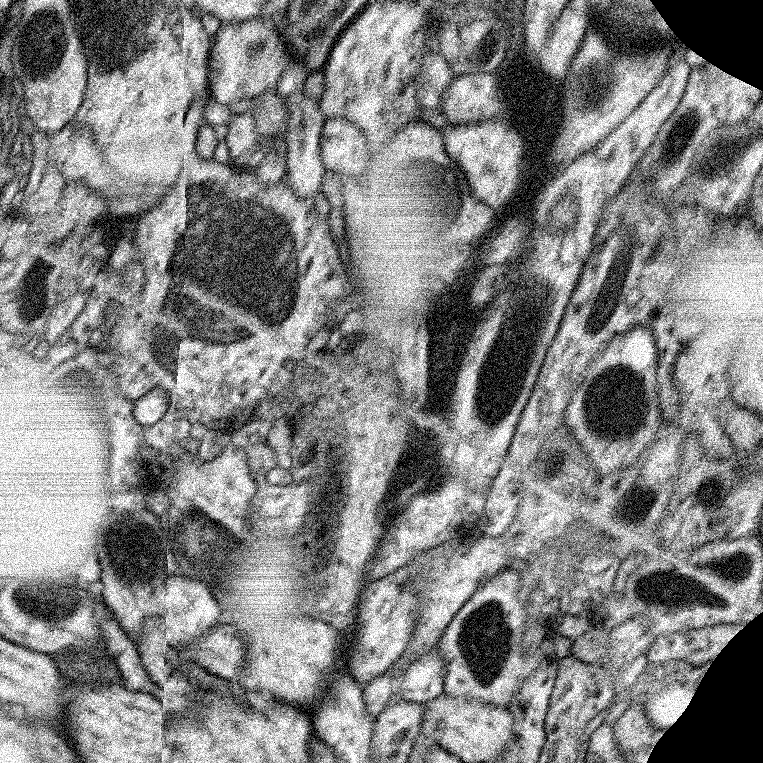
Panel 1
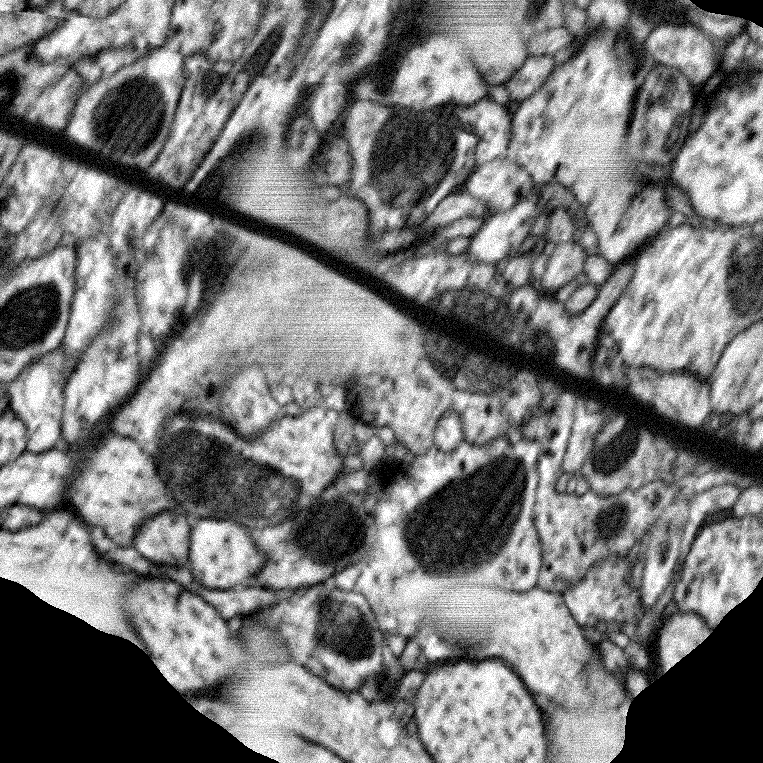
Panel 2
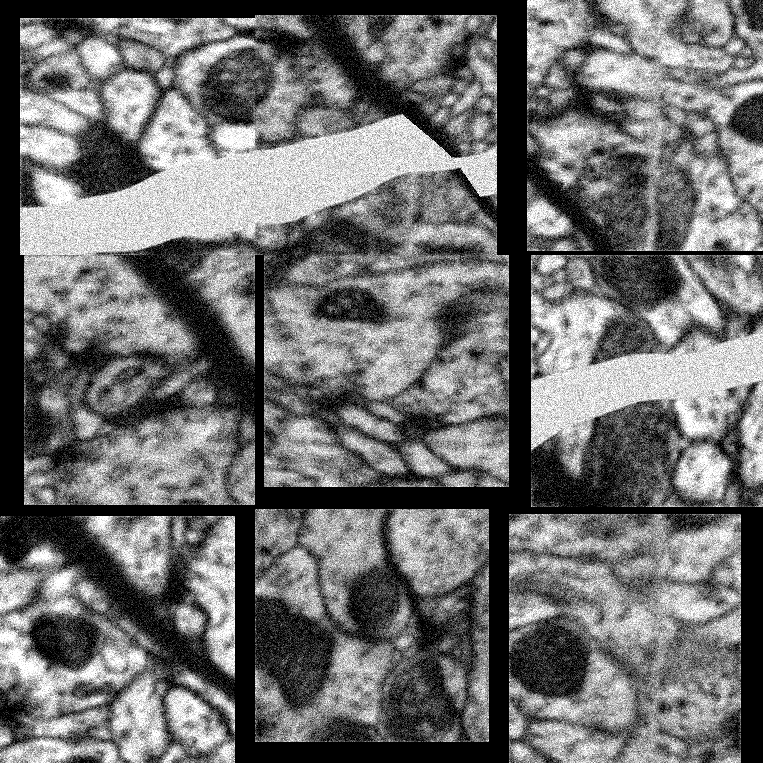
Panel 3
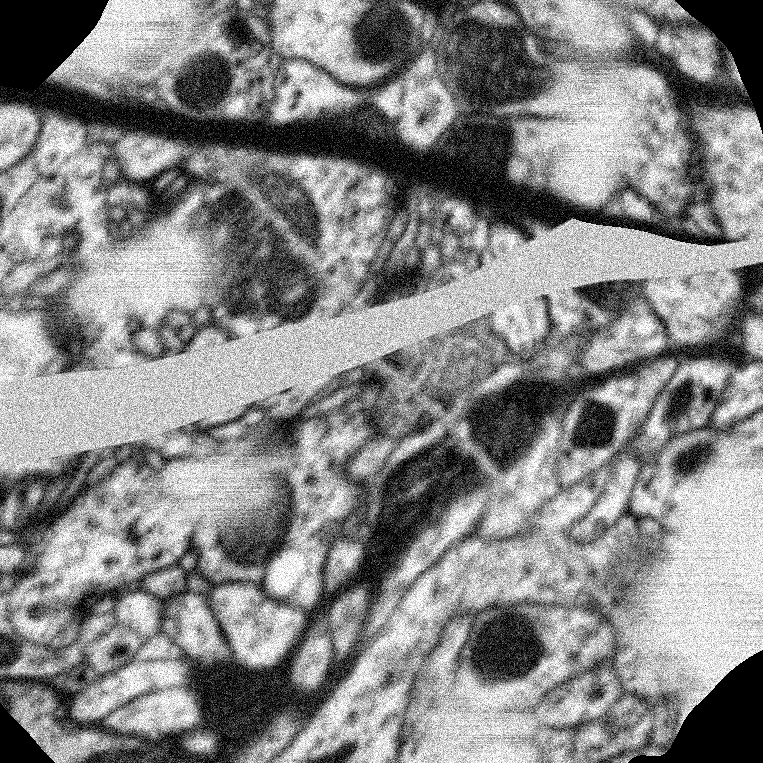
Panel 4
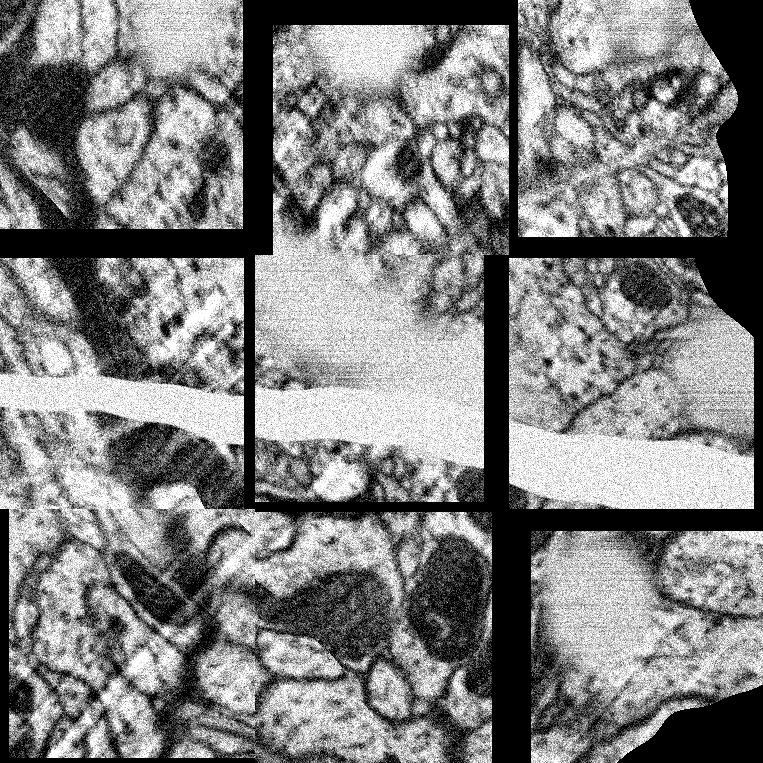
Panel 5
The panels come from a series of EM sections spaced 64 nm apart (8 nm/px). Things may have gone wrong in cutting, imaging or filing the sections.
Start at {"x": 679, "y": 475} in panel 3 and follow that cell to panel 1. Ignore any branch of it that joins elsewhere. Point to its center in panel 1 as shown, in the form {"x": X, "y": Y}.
{"x": 220, "y": 649}

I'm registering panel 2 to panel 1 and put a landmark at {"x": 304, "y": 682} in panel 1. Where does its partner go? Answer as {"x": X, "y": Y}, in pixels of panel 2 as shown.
{"x": 96, "y": 492}

